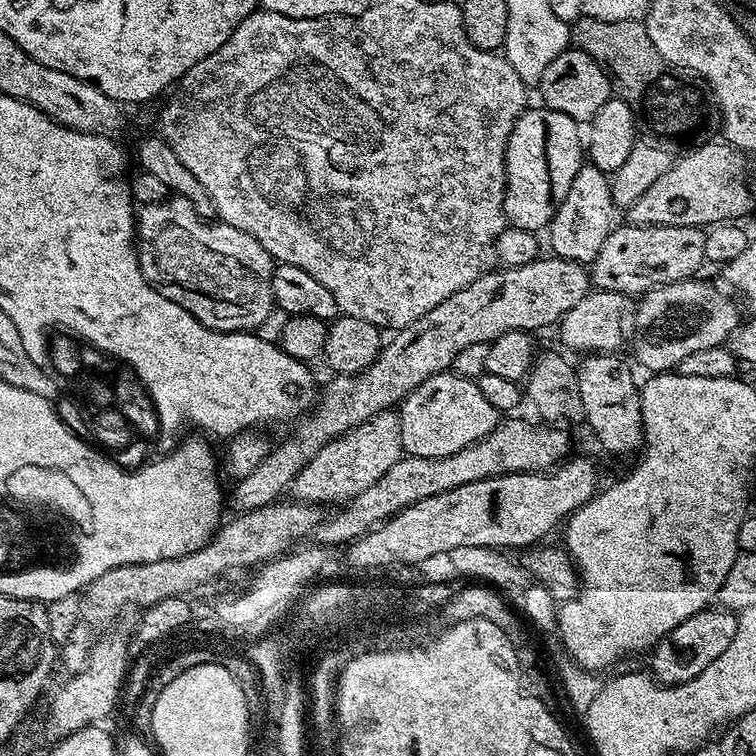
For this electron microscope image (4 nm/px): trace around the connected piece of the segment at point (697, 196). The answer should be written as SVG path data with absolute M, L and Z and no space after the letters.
M724 140L708 142L682 157L678 156L670 168L650 186L650 189L626 210L627 221L631 224L690 225L699 228L721 222L739 221L754 204L752 194L743 180L744 159L746 158L743 153L733 149L732 145Z

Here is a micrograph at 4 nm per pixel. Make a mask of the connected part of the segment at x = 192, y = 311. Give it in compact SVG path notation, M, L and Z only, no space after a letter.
M172 194L168 200L143 205L138 212L138 255L142 274L170 302L178 302L202 326L216 332L260 330L274 312L272 270L274 261L256 239L223 222L203 220L184 196Z

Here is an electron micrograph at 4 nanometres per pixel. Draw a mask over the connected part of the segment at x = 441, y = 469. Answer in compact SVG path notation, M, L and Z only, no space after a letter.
M516 418L505 419L486 438L466 446L466 450L458 450L458 454L442 458L401 455L400 460L394 462L394 466L390 466L390 470L386 470L386 474L382 474L374 486L370 486L370 490L362 490L362 494L347 501L339 509L341 512L329 520L328 517L321 519L318 527L312 531L311 539L329 550L335 549L335 544L347 546L363 536L366 530L387 520L394 513L417 504L422 498L466 486L466 482L508 476L512 472L547 473L569 455L568 436L564 433L567 431L563 427L545 426L540 422L523 424L520 420L512 419Z

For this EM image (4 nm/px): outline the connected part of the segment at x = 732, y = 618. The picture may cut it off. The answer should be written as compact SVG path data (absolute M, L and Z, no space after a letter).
M705 610L686 618L674 630L667 632L651 649L652 668L650 675L657 684L673 688L698 678L710 662L715 662L730 647L734 634L738 630L737 613L727 610Z

